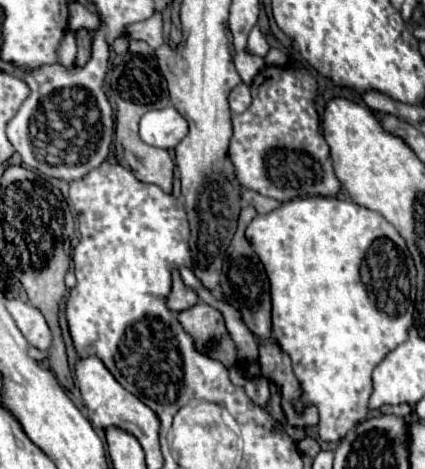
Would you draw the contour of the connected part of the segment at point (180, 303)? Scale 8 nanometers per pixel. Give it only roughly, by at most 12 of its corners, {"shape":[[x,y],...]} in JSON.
{"shape":[[173,270],[173,290],[167,306],[181,312],[195,306],[199,296],[183,284]]}

